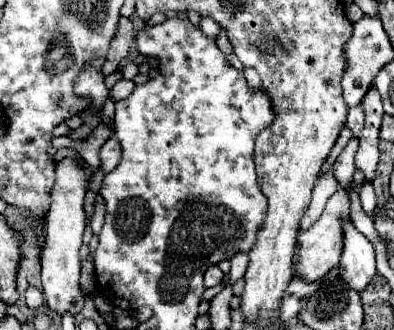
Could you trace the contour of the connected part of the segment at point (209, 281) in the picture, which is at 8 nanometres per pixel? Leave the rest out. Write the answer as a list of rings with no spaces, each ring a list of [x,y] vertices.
[[[210,266],[208,270],[206,270],[206,274],[204,274],[204,286],[206,288],[212,288],[212,286],[218,286],[220,282],[222,282],[222,270],[218,268],[218,266]]]

